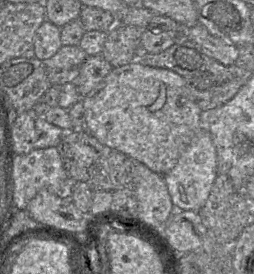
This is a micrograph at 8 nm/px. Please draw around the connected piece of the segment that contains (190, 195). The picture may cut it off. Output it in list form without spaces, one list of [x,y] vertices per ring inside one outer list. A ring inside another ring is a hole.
[[[204,126],[185,148],[176,165],[163,175],[174,207],[188,211],[199,211],[204,206],[216,177],[216,148],[210,133]]]

